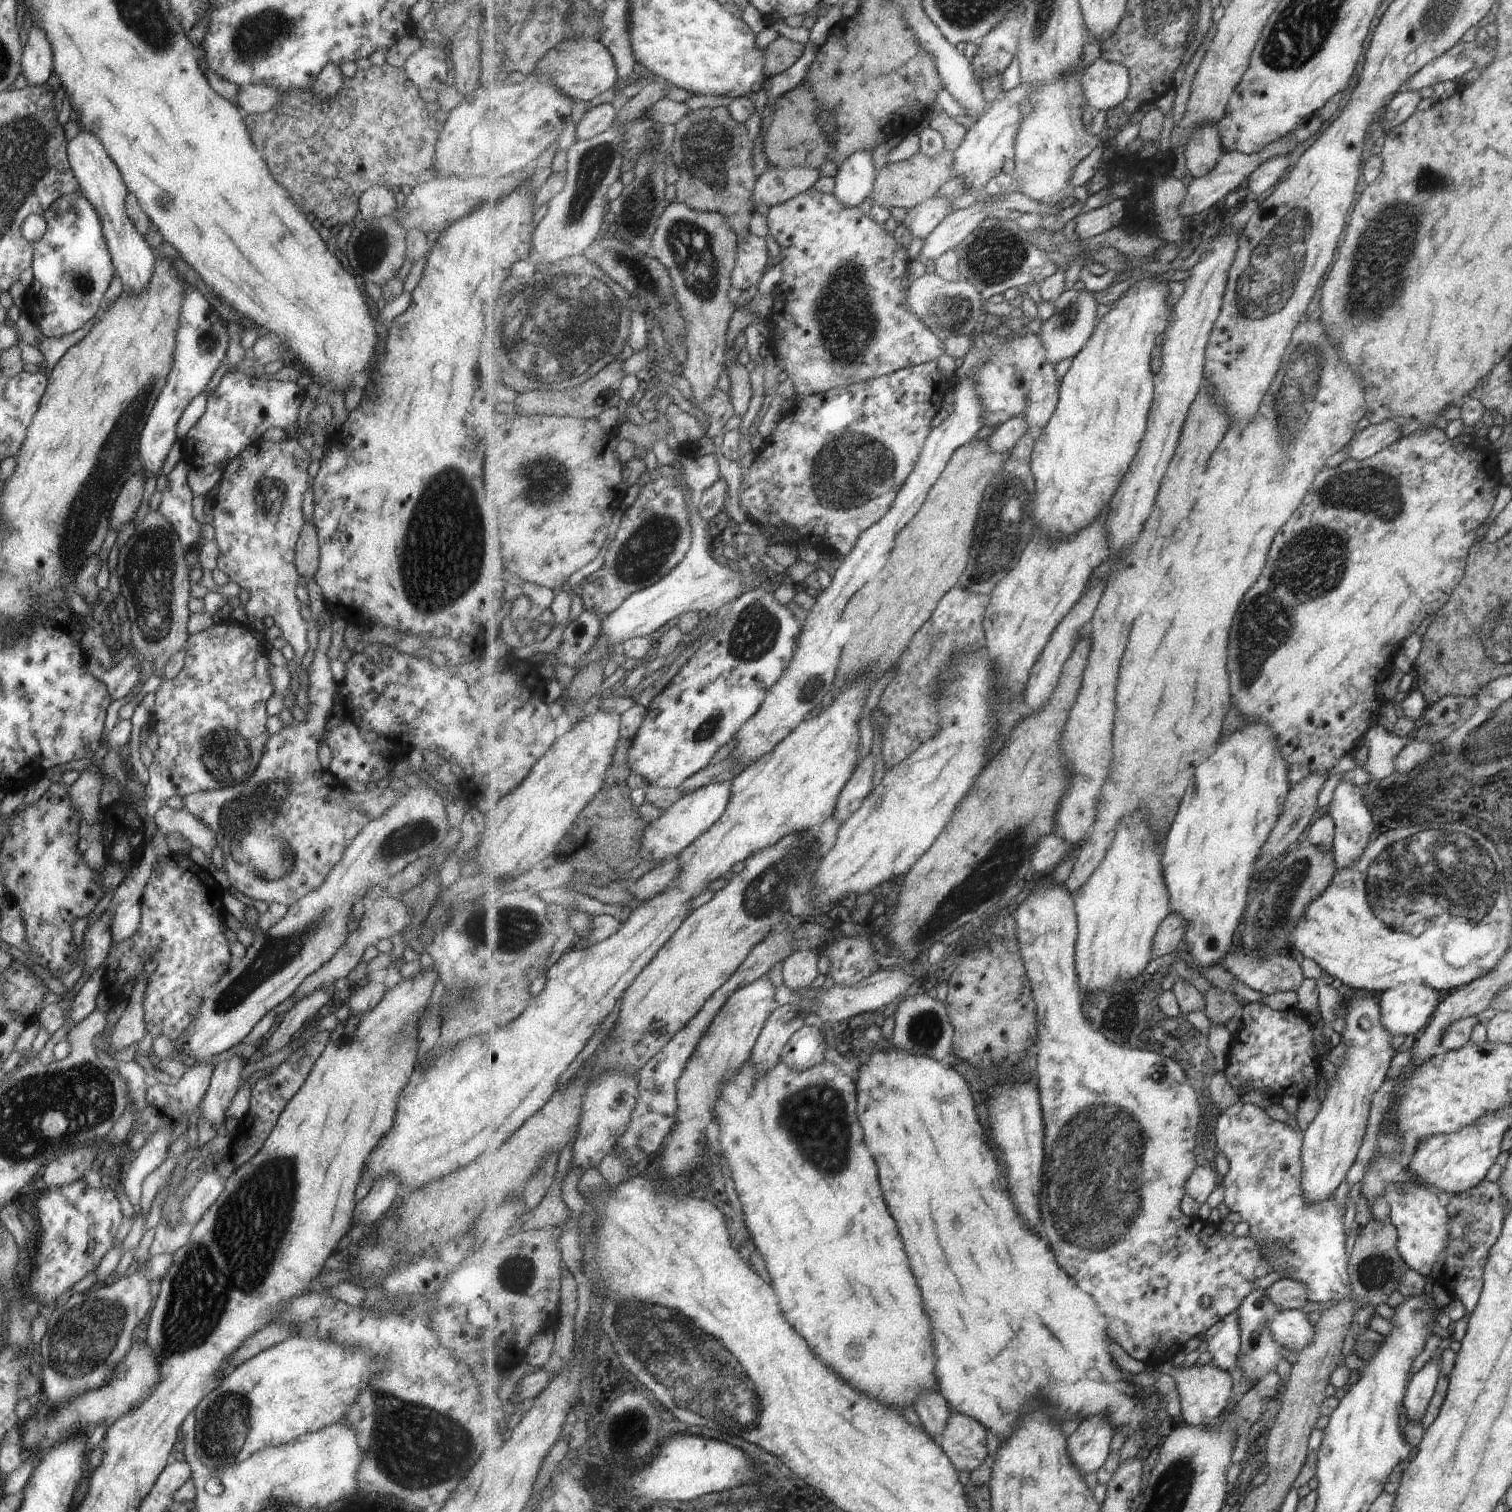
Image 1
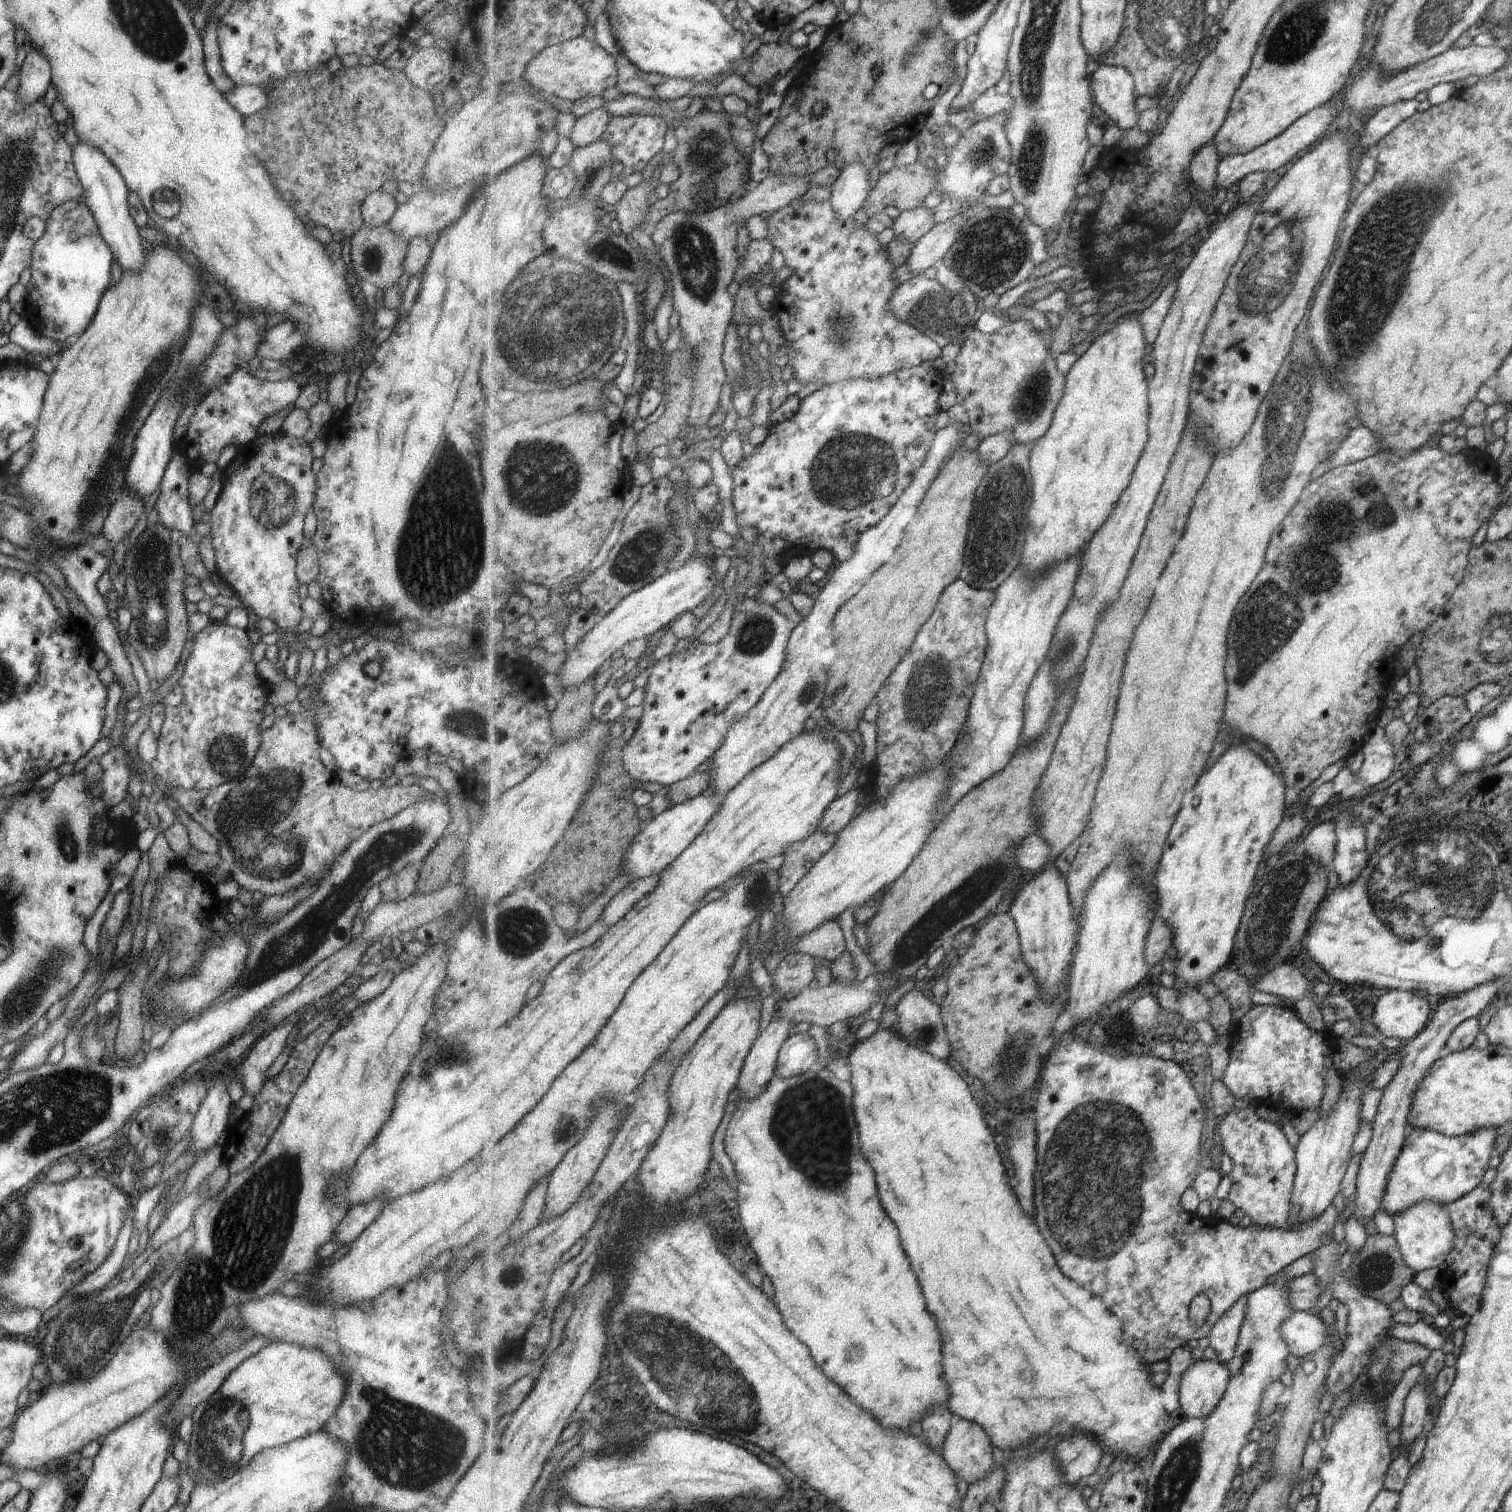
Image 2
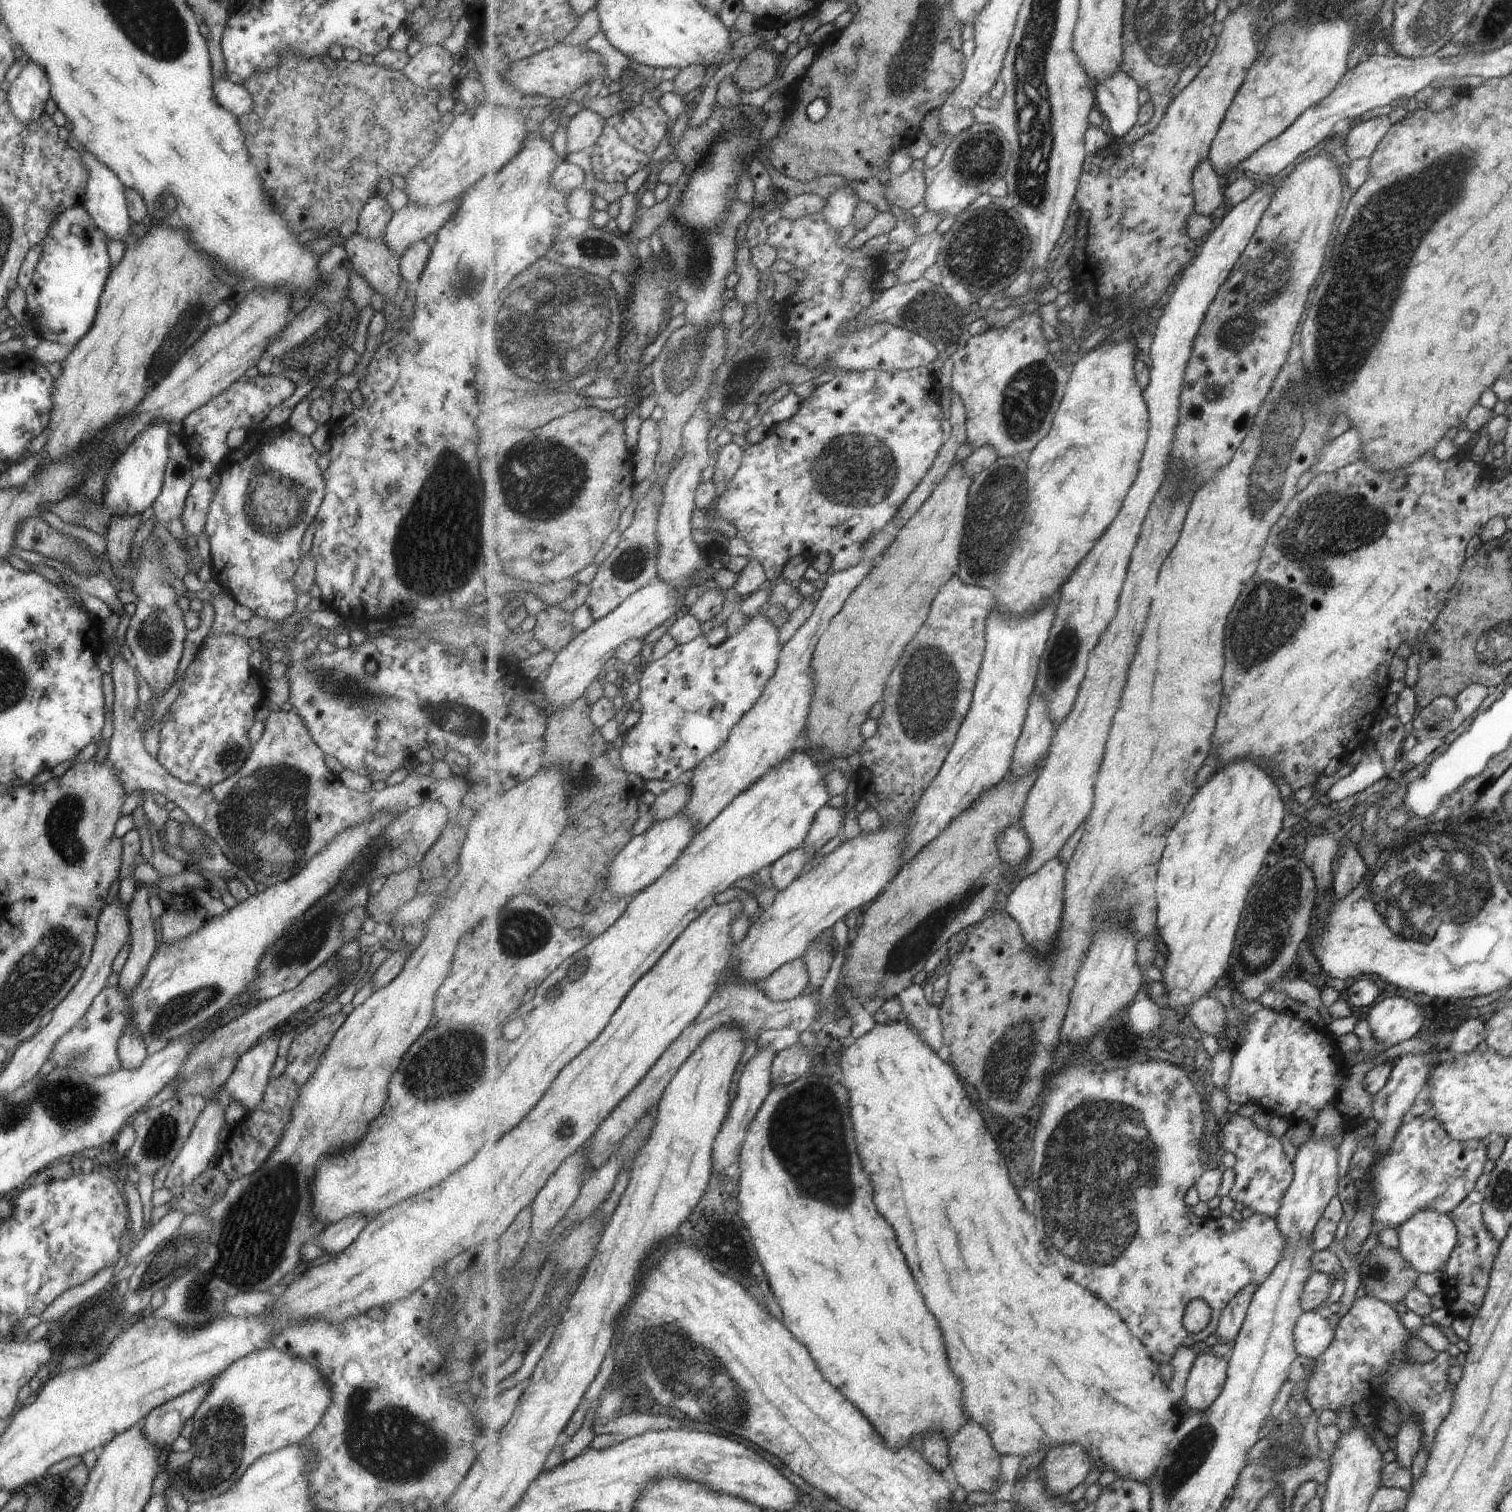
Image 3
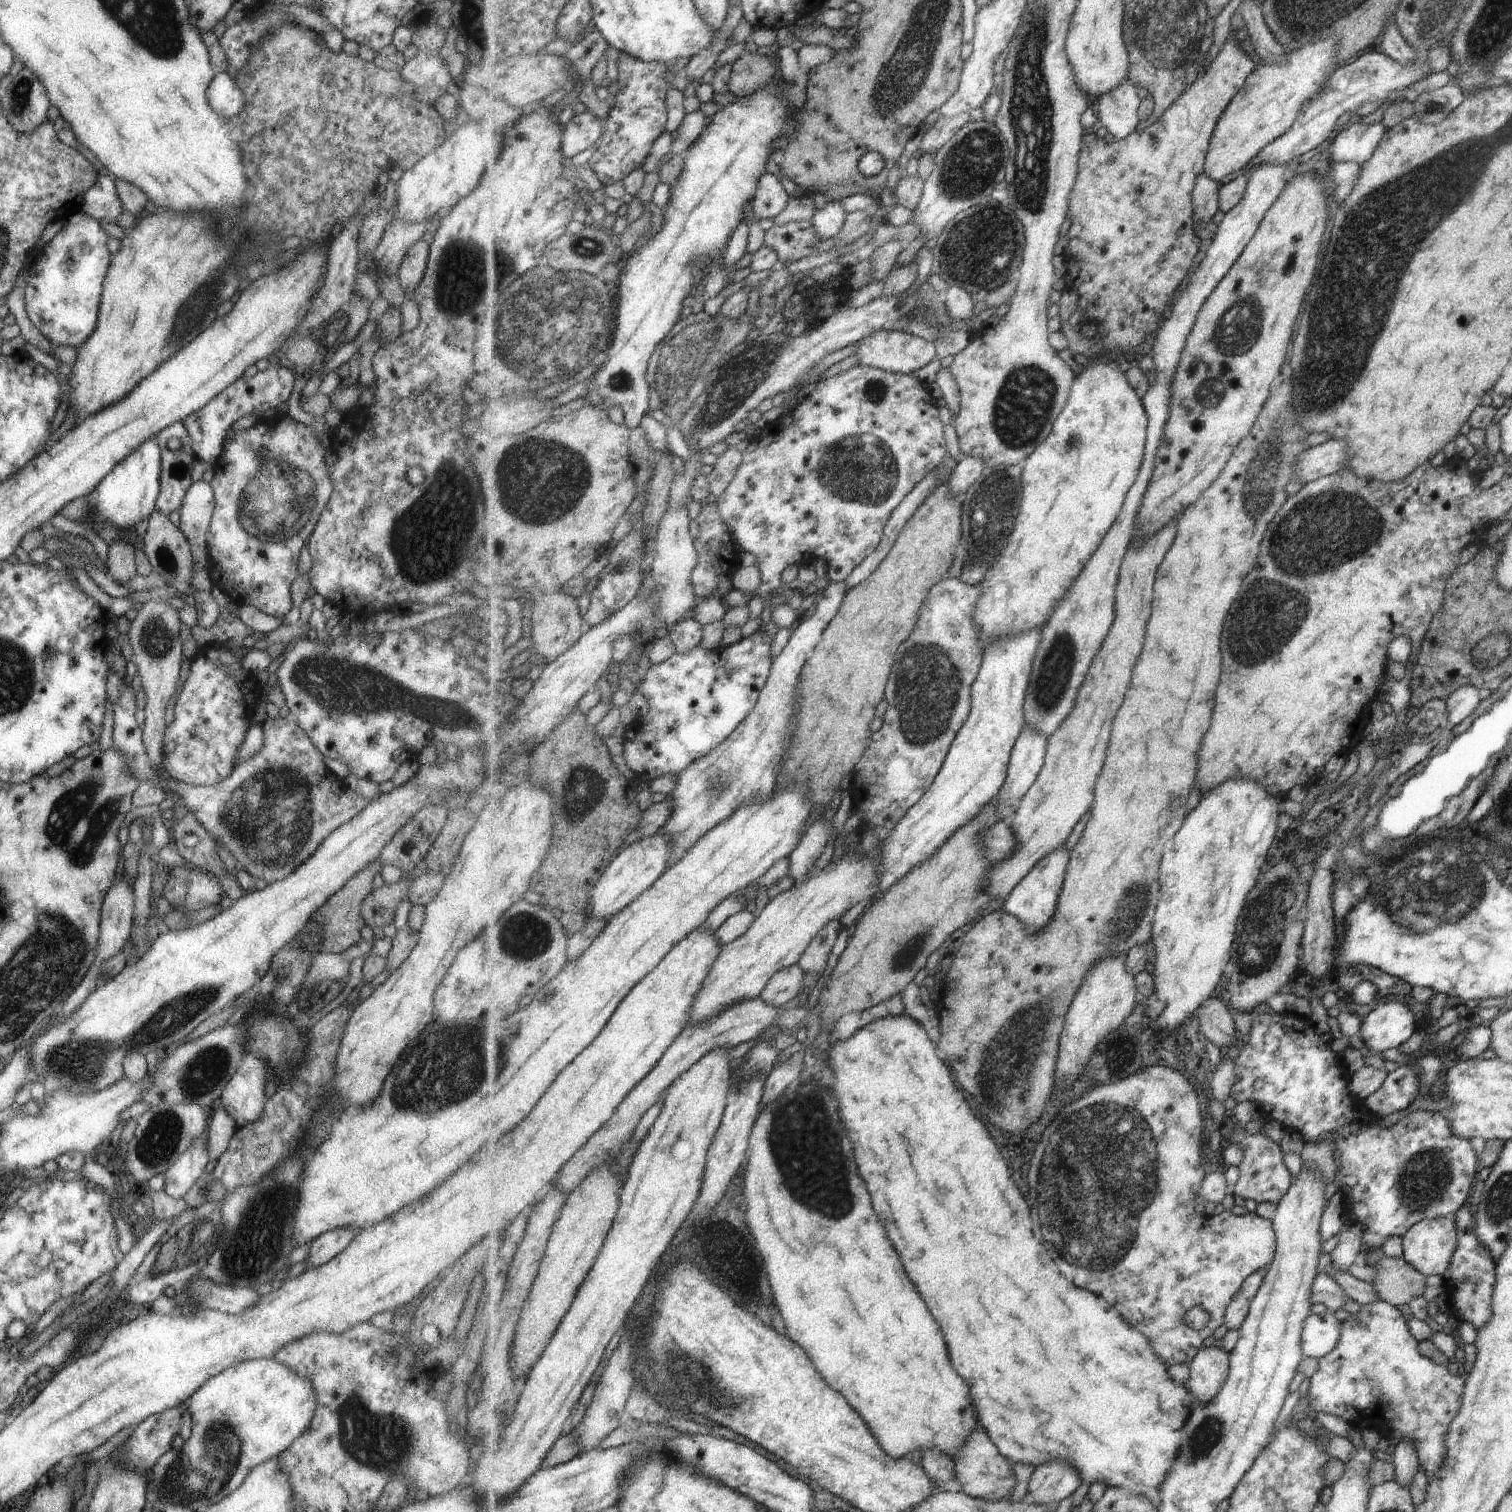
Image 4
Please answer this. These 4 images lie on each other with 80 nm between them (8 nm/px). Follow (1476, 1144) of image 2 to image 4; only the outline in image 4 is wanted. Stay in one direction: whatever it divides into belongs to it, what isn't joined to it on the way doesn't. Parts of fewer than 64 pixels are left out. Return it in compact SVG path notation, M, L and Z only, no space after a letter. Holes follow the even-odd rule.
M1253 1012L1252 1028L1250 1030L1249 1043L1240 1049L1239 1056L1235 1060L1235 1072L1237 1073L1236 1083L1233 1085L1232 1098L1237 1100L1238 1103L1243 1101L1253 1101L1261 1106L1264 1118L1275 1119L1281 1123L1282 1128L1287 1132L1297 1133L1302 1140L1302 1144L1311 1145L1312 1143L1319 1143L1322 1139L1332 1141L1334 1151L1332 1152L1332 1159L1336 1166L1339 1165L1338 1173L1335 1170L1335 1179L1332 1182L1332 1188L1339 1190L1343 1200L1343 1218L1346 1224L1354 1223L1359 1225L1361 1229L1360 1252L1367 1251L1368 1249L1380 1247L1388 1236L1403 1236L1410 1226L1418 1223L1423 1219L1432 1219L1445 1216L1453 1216L1457 1210L1461 1209L1467 1201L1470 1200L1470 1188L1475 1182L1475 1176L1478 1169L1482 1166L1475 1156L1475 1152L1470 1145L1470 1142L1455 1136L1448 1127L1448 1122L1441 1117L1439 1112L1428 1108L1425 1111L1411 1110L1407 1112L1400 1120L1388 1127L1381 1126L1377 1121L1380 1118L1371 1118L1371 1114L1365 1108L1353 1109L1352 1098L1346 1086L1347 1072L1340 1063L1340 1059L1329 1046L1321 1043L1320 1036L1314 1033L1313 1027L1309 1019L1298 1017L1297 1015L1278 1015L1274 1012L1273 1015L1257 1014Z

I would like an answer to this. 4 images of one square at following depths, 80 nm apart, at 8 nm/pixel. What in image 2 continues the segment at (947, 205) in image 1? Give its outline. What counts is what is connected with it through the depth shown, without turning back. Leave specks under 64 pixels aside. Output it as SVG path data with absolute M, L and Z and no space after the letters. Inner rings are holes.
M925 206L916 210L900 211L892 226L893 238L915 245L935 228L933 212L935 208L927 210Z

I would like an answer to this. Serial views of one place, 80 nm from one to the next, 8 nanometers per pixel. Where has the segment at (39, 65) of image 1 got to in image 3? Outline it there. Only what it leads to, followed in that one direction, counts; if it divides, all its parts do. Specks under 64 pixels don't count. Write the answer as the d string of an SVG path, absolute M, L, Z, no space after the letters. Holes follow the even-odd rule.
M31 61L10 82L6 91L9 110L20 124L37 120L44 112L43 107L48 98L50 92L49 84L45 82L45 72Z

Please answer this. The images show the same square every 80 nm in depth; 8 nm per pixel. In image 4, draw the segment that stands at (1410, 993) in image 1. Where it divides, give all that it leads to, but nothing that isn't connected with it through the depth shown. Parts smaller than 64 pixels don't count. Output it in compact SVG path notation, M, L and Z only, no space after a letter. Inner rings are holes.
M1397 1000L1377 1004L1361 1018L1355 1045L1363 1052L1383 1052L1403 1044L1418 1028L1411 1011Z

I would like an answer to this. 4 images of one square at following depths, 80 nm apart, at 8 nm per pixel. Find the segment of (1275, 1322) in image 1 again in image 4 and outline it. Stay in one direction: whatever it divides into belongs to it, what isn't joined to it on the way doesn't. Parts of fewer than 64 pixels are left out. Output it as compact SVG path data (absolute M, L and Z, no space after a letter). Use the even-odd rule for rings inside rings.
M1331 1312L1309 1315L1300 1332L1300 1349L1309 1358L1320 1359L1334 1349L1340 1337L1342 1324Z

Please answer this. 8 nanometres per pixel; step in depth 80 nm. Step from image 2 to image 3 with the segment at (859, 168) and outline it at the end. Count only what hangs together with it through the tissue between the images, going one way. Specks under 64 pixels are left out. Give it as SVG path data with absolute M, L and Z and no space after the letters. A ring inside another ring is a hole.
M846 188L835 191L827 199L825 208L822 210L828 224L833 226L830 229L840 231L847 224L851 224L859 202L859 198Z

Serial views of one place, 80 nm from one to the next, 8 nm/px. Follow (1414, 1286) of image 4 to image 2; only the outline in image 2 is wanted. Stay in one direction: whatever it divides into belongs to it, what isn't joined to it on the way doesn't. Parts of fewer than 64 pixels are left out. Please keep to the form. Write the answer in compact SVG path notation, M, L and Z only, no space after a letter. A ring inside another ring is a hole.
M1375 1234L1366 1238L1365 1244L1349 1266L1352 1284L1359 1294L1389 1305L1400 1295L1401 1289L1414 1280L1411 1270L1401 1258L1395 1239L1390 1236Z

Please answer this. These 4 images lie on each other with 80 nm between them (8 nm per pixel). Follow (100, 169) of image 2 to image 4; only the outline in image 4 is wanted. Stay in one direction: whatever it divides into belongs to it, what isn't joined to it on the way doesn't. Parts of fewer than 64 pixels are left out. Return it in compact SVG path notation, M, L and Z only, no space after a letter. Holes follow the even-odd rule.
M98 175L93 186L84 192L80 210L88 217L112 224L113 219L123 210L110 175Z

